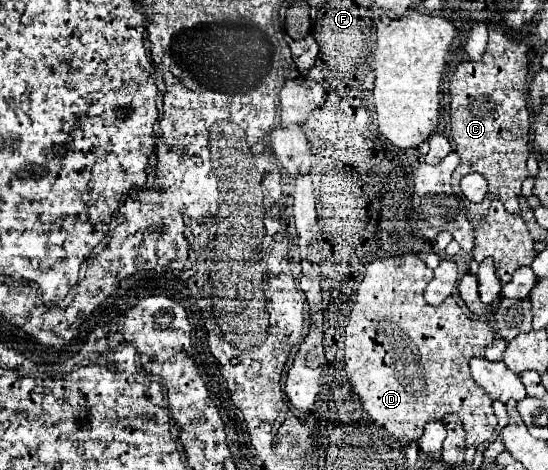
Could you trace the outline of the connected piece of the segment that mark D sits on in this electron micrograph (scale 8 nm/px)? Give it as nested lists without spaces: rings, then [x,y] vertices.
[[[405,253],[403,257],[385,257],[385,261],[373,261],[373,265],[369,265],[369,269],[365,269],[365,279],[355,279],[355,283],[327,283],[327,297],[335,297],[335,315],[337,315],[337,357],[329,357],[329,367],[331,367],[331,407],[337,413],[363,413],[365,423],[373,425],[373,427],[381,427],[381,431],[389,431],[393,441],[397,441],[397,445],[401,445],[403,453],[407,453],[407,447],[411,443],[419,443],[425,425],[431,419],[441,419],[449,413],[457,413],[459,419],[463,421],[463,427],[467,427],[467,441],[465,447],[473,447],[483,443],[485,439],[491,439],[493,431],[495,431],[495,415],[491,409],[491,399],[483,393],[483,389],[477,389],[477,385],[471,381],[471,373],[469,373],[469,361],[471,357],[485,357],[485,347],[491,345],[495,341],[495,331],[491,329],[491,325],[487,321],[479,321],[479,319],[469,319],[465,315],[465,311],[459,305],[441,305],[441,307],[429,307],[423,299],[423,289],[427,287],[427,283],[433,279],[433,271],[425,265],[425,261],[421,259],[421,255],[417,253]]]

